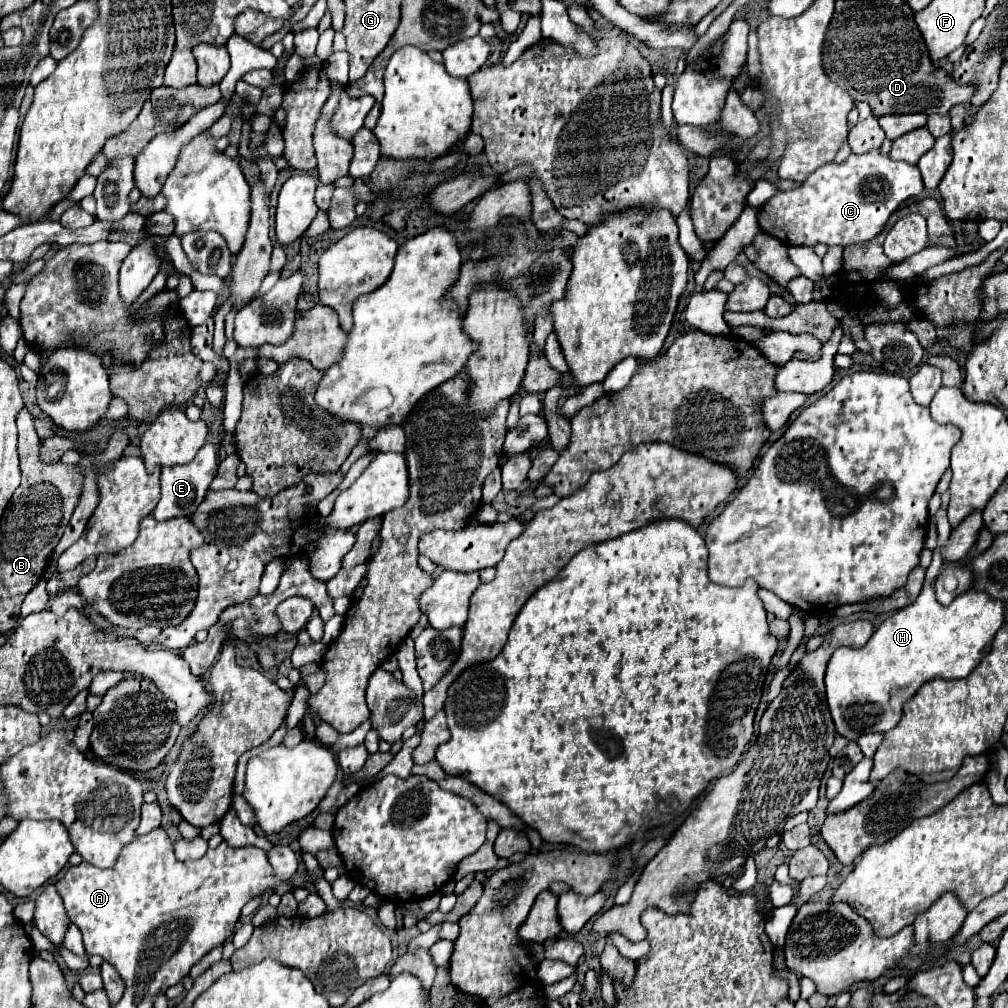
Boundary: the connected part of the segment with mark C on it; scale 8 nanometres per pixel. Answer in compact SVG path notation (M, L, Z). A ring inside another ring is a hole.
M875 149L865 155L849 155L849 159L841 165L827 163L819 167L815 173L811 173L801 187L793 191L781 191L767 205L759 209L759 225L769 235L781 239L785 245L815 247L817 243L825 243L831 247L831 245L865 243L871 241L879 231L883 231L889 215L899 207L899 203L923 193L923 189L925 185L915 165L903 161L891 161L887 155L881 155L879 149Z

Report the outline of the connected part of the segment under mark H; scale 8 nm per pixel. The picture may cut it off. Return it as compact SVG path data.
M941 507L936 518L938 545L932 552L932 562L926 570L919 599L885 619L865 647L839 647L827 665L825 685L829 711L837 733L849 741L855 741L865 733L887 733L893 729L901 719L903 705L923 683L935 677L967 677L991 651L993 637L1005 623L1005 603L997 603L997 599L989 599L989 595L973 589L961 593L947 607L937 603L931 584L941 572L944 563L941 549L952 527L947 518L947 507Z

